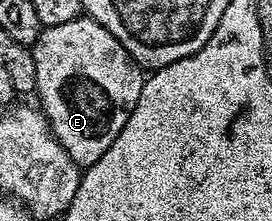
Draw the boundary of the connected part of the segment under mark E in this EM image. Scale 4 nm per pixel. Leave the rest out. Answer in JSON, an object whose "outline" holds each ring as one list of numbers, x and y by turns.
{"outline":[[81,17,74,21,66,21,66,25,54,25,43,28,32,48,34,65,38,69,38,81,36,82,35,98,38,106,48,119,50,129,54,137,70,153,70,157,81,169,87,169,114,145,114,137,122,133,122,125,126,125,126,117,138,105,138,93,142,93,146,75,139,63,133,59,132,54,120,44,118,37,110,33,98,21]]}

